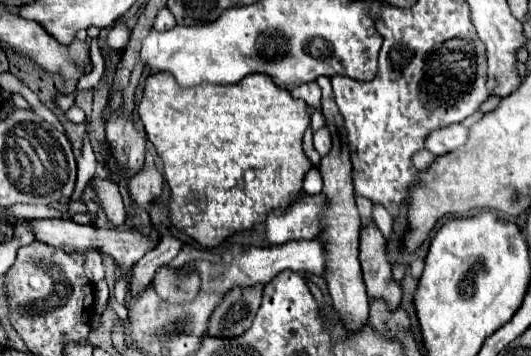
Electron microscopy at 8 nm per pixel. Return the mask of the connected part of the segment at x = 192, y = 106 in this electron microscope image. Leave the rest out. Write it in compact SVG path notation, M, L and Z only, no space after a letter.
M159 72L159 74L151 74L147 78L147 84L145 84L145 96L139 104L139 116L143 120L143 126L145 126L145 132L147 132L147 138L153 142L153 146L157 148L157 154L161 156L163 160L163 168L165 168L165 178L167 178L167 184L173 192L171 200L169 200L169 214L171 214L171 224L175 228L179 228L181 232L189 234L197 244L201 244L203 248L215 248L219 246L225 238L233 236L235 232L243 232L243 230L251 230L255 224L261 224L265 222L267 214L275 208L289 208L289 204L293 202L293 198L301 192L303 188L303 178L305 174L313 168L313 164L307 160L307 156L303 154L303 148L301 148L301 138L303 138L303 132L307 130L309 122L311 122L311 116L309 116L309 108L305 102L301 100L295 100L287 90L279 88L273 84L273 80L265 74L249 74L245 76L241 82L237 84L229 84L229 86L223 86L223 84L209 84L209 82L203 82L199 86L193 86L193 88L181 88L177 84L177 80L171 76L171 72Z

